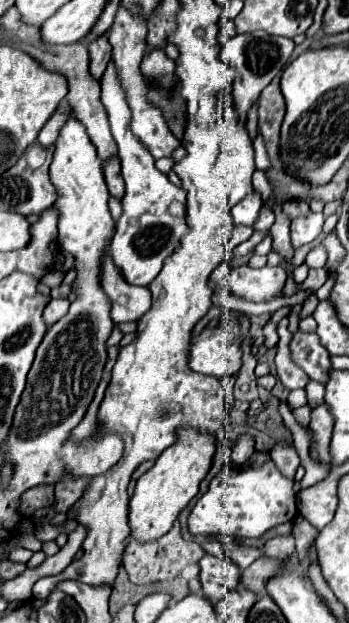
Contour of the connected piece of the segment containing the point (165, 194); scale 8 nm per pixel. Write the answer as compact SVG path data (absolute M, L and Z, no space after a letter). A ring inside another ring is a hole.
M114 62L108 64L102 76L102 104L108 110L112 136L118 144L118 154L122 162L122 174L126 182L126 194L122 198L122 216L116 222L116 234L110 244L110 254L114 266L120 270L122 278L134 286L148 286L160 272L162 262L176 250L180 238L188 232L186 226L186 192L174 186L166 174L154 166L154 158L138 142L130 130L130 110L124 98L124 90L116 76Z

